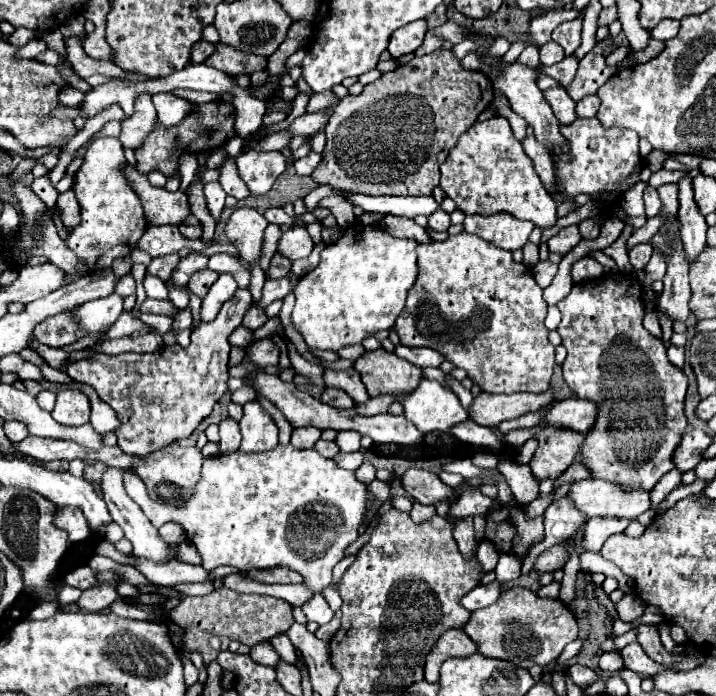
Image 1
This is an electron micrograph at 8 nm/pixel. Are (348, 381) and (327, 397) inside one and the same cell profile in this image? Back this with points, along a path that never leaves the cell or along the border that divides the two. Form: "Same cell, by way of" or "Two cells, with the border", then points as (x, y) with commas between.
Two cells, with the border (326, 386), (341, 388), (354, 400), (355, 404)

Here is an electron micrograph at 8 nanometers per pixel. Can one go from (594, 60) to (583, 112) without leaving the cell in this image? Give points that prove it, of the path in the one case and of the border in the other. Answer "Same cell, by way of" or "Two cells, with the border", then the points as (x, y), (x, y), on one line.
Two cells, with the border (576, 103), (580, 102), (580, 100), (583, 100), (584, 98), (587, 98), (588, 96), (591, 96), (592, 94), (596, 94)

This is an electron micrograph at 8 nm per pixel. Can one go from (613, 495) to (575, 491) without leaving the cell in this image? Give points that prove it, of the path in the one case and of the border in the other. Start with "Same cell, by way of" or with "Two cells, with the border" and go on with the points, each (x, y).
Same cell, by way of (594, 496)

